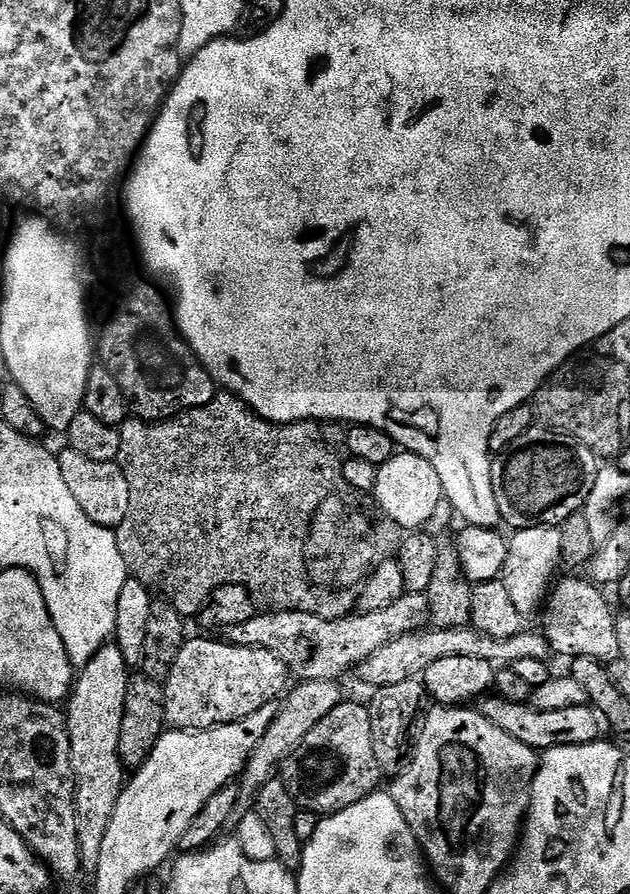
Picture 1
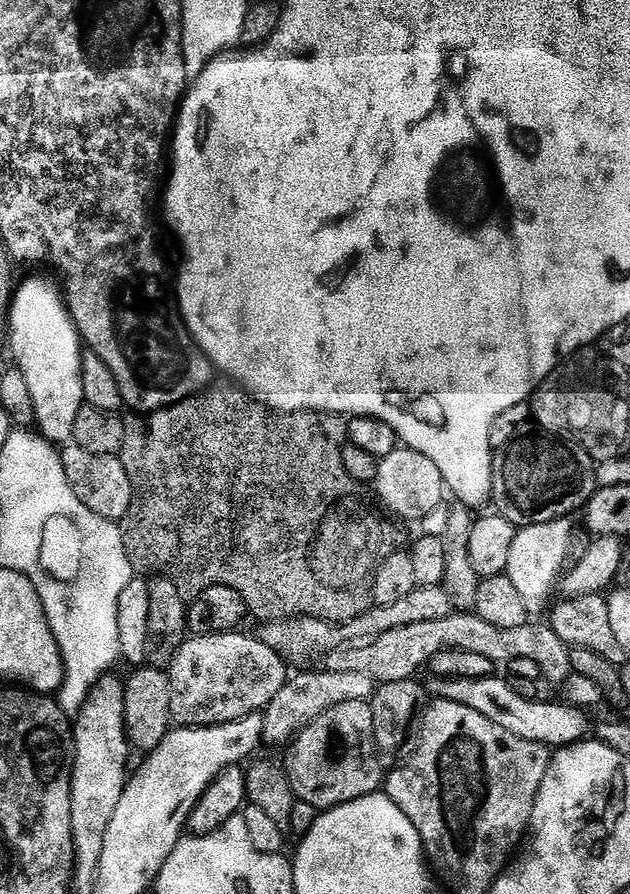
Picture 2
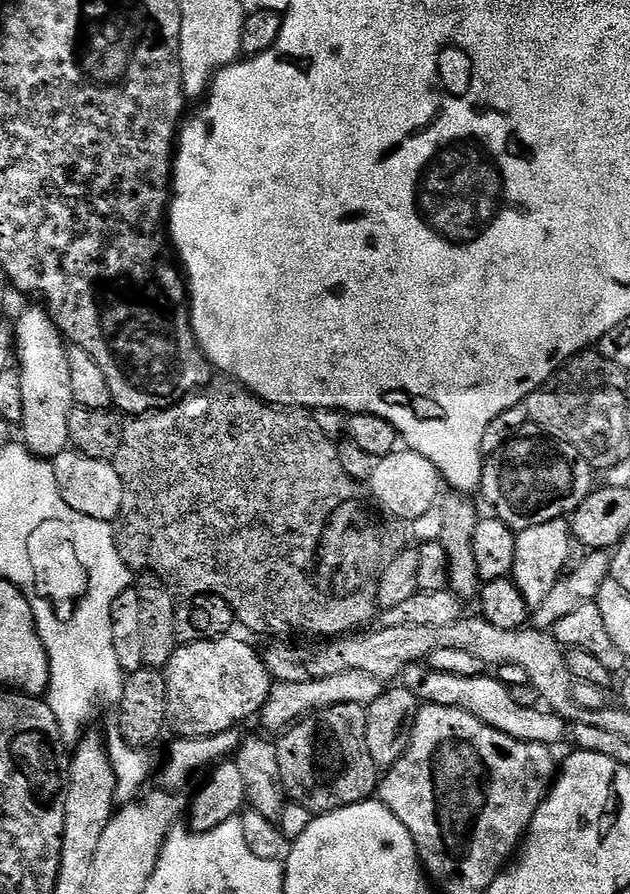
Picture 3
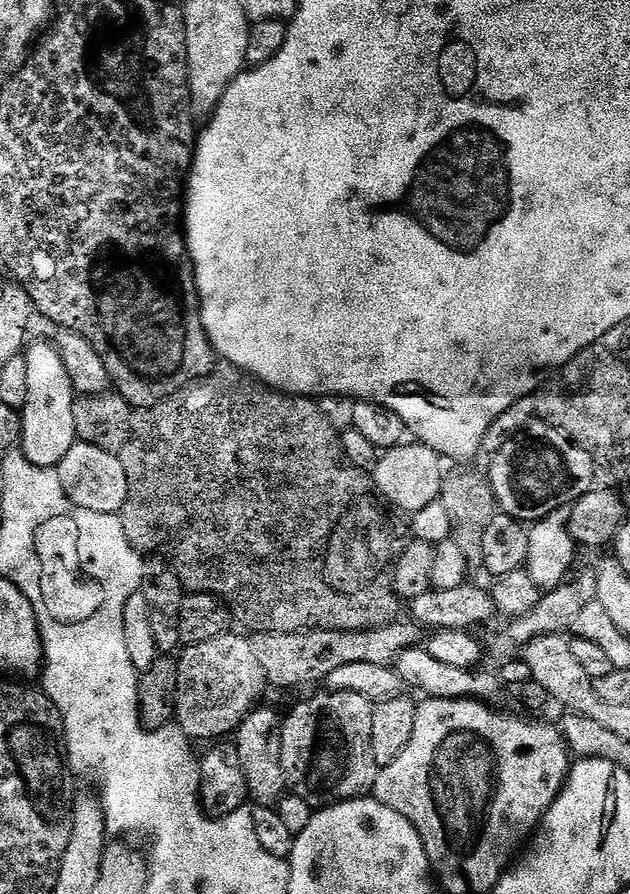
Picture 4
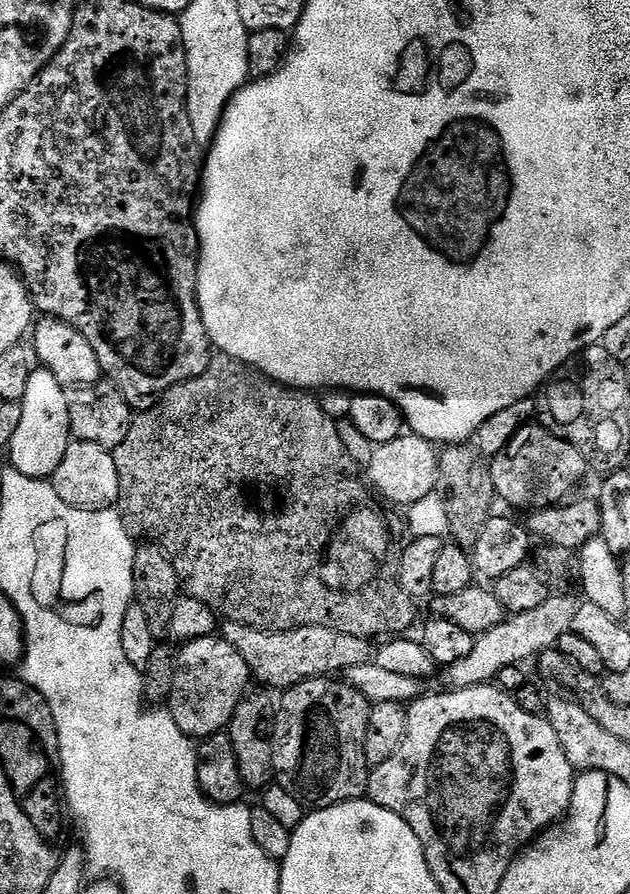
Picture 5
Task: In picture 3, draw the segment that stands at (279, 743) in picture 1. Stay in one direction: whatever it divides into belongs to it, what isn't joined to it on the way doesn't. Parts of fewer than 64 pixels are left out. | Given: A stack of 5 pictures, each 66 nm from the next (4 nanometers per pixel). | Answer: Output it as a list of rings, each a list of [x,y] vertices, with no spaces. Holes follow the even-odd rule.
[[[350,670],[346,674],[330,674],[330,678],[313,680],[276,680],[266,702],[258,713],[258,721],[268,732],[283,734],[305,716],[321,709],[338,704],[368,705],[383,694],[386,684],[374,674],[362,670]]]

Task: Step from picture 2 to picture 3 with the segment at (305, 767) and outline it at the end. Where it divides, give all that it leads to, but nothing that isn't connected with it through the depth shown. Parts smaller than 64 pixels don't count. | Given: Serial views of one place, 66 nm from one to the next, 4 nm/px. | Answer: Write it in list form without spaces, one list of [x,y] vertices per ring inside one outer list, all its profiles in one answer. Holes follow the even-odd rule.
[[[338,704],[305,716],[279,737],[276,753],[287,799],[291,803],[306,806],[306,810],[313,814],[333,812],[351,804],[363,804],[377,791],[378,769],[374,758],[370,758],[370,746],[366,746],[365,705]]]

